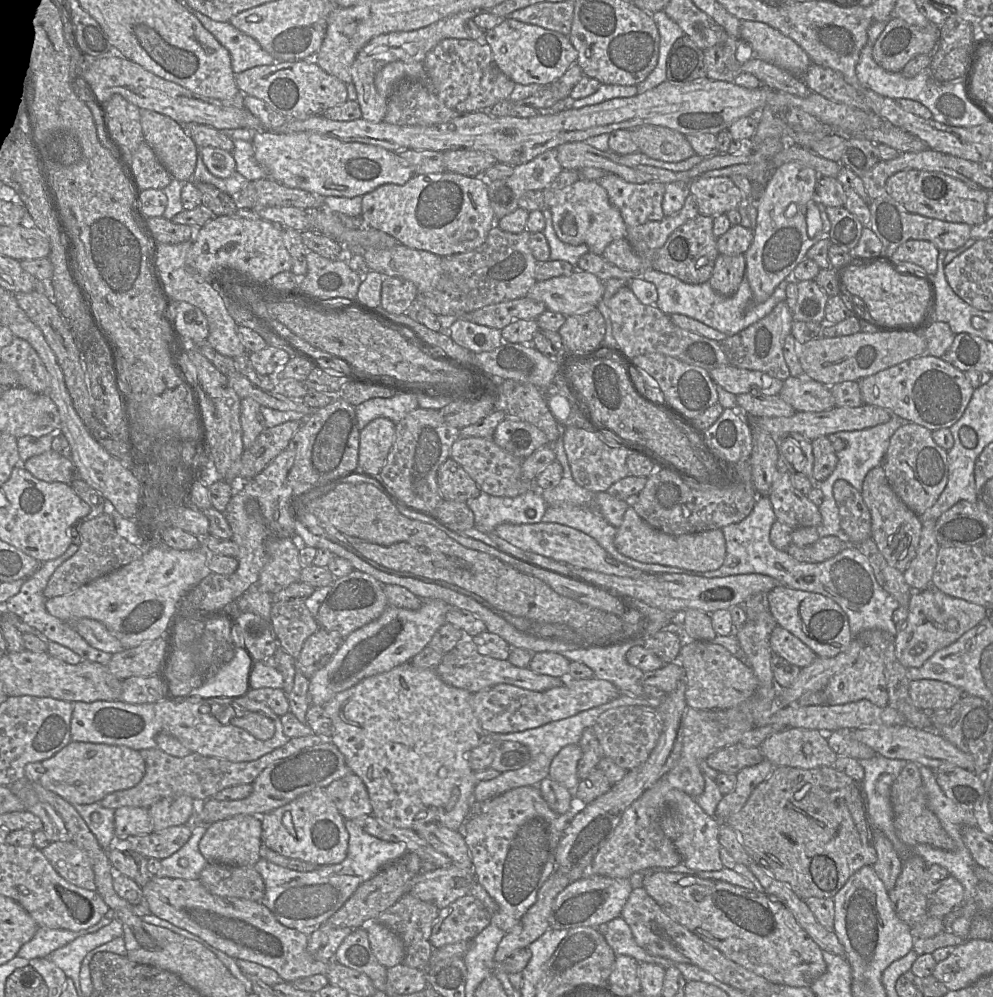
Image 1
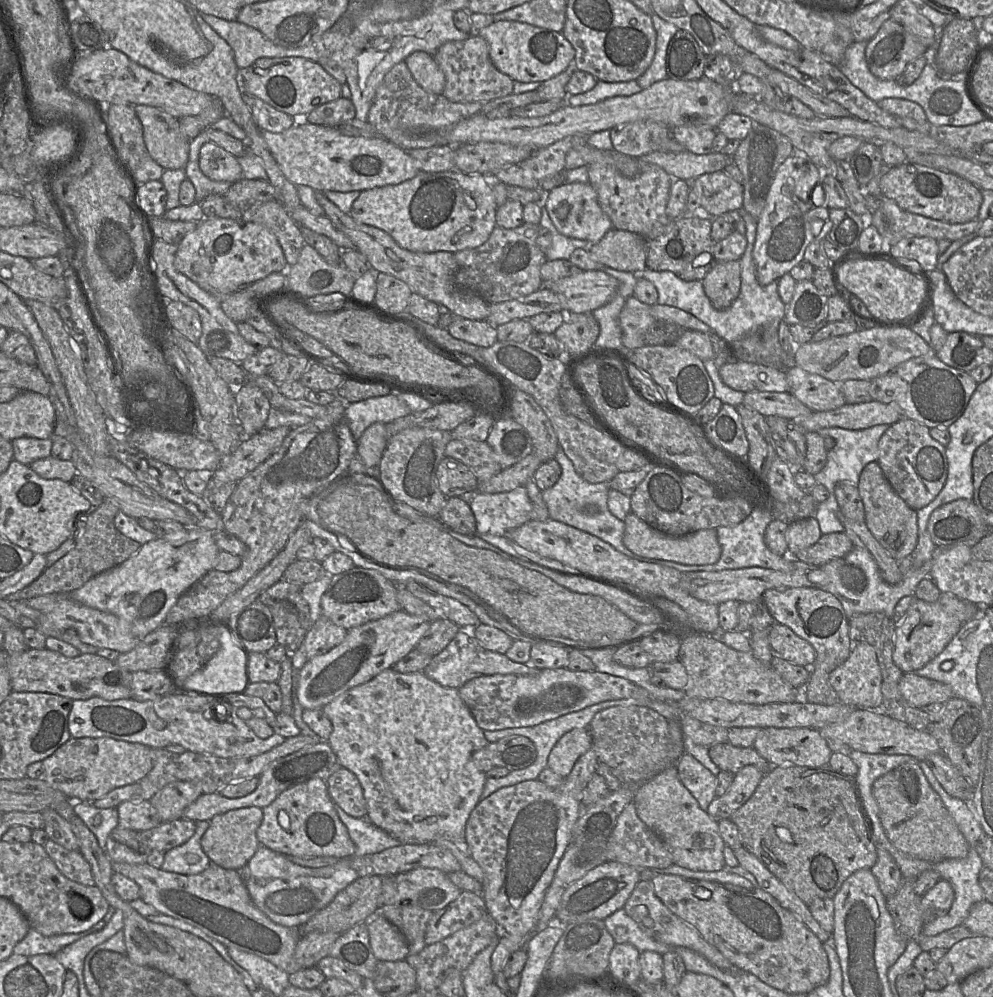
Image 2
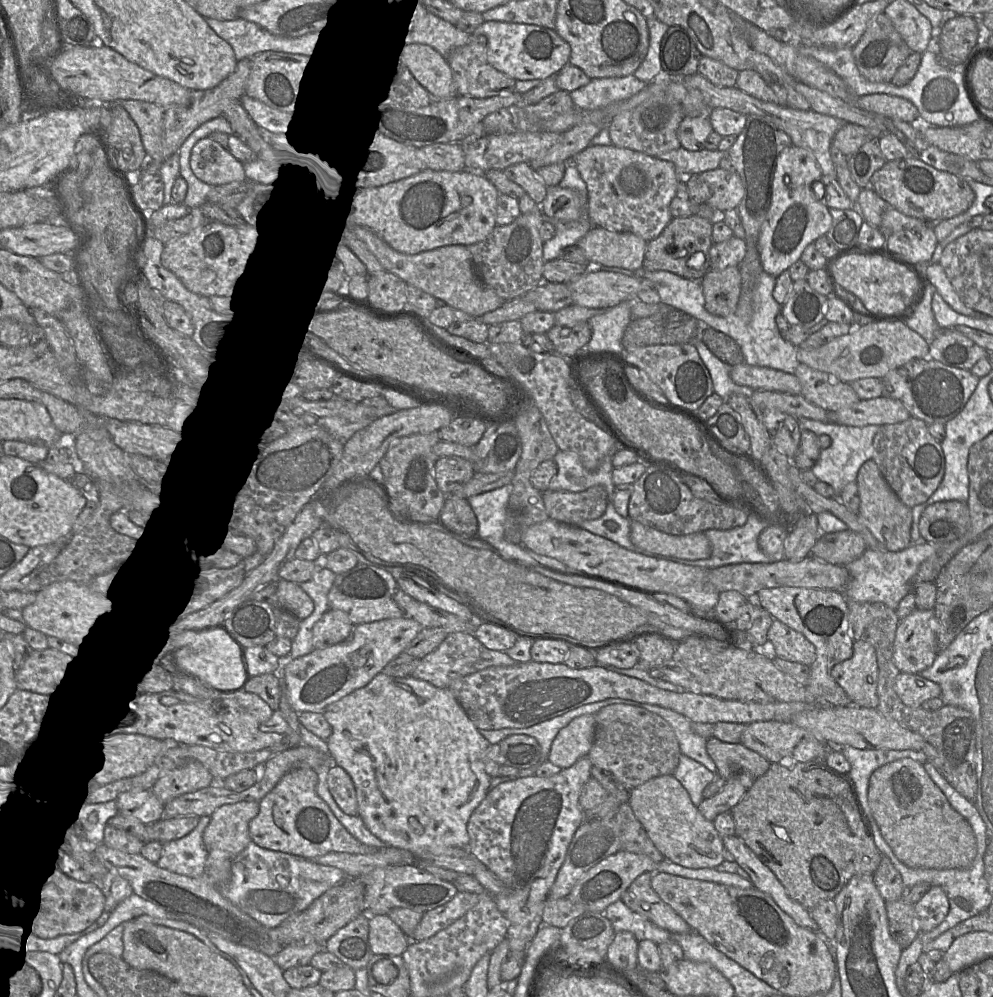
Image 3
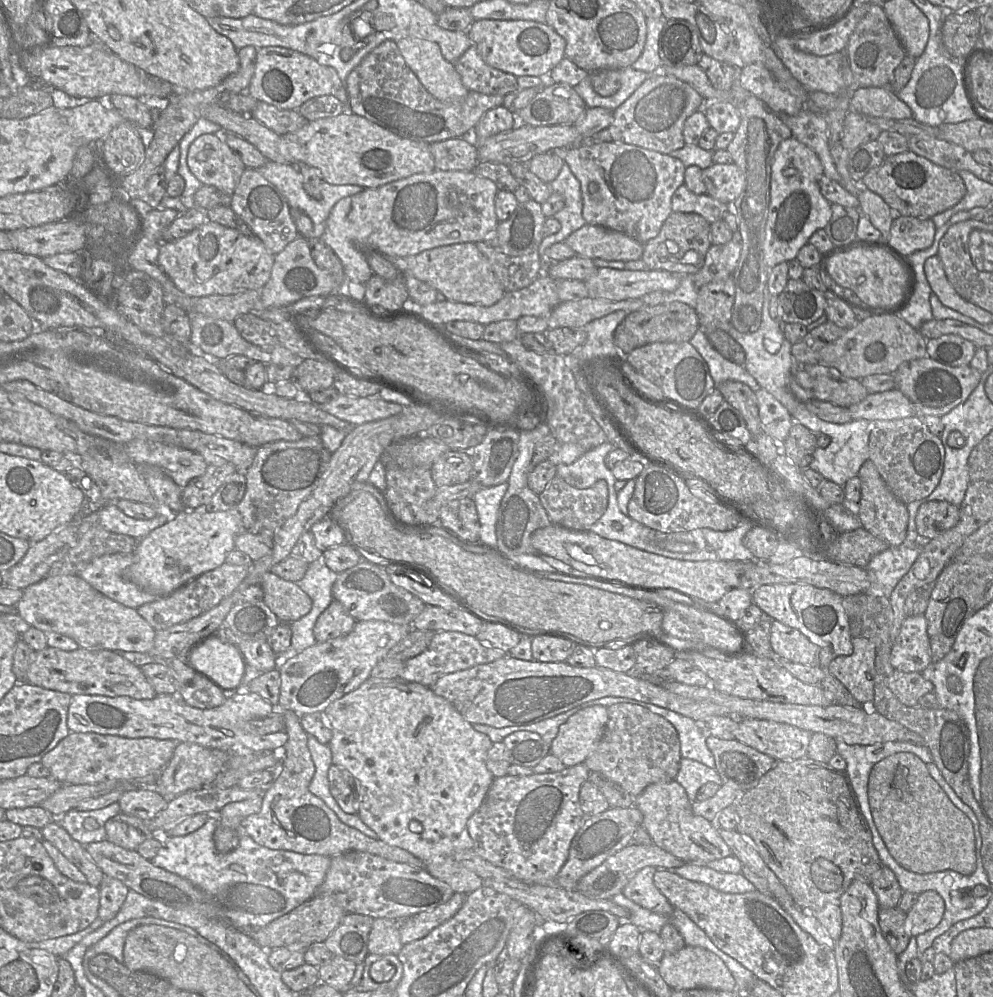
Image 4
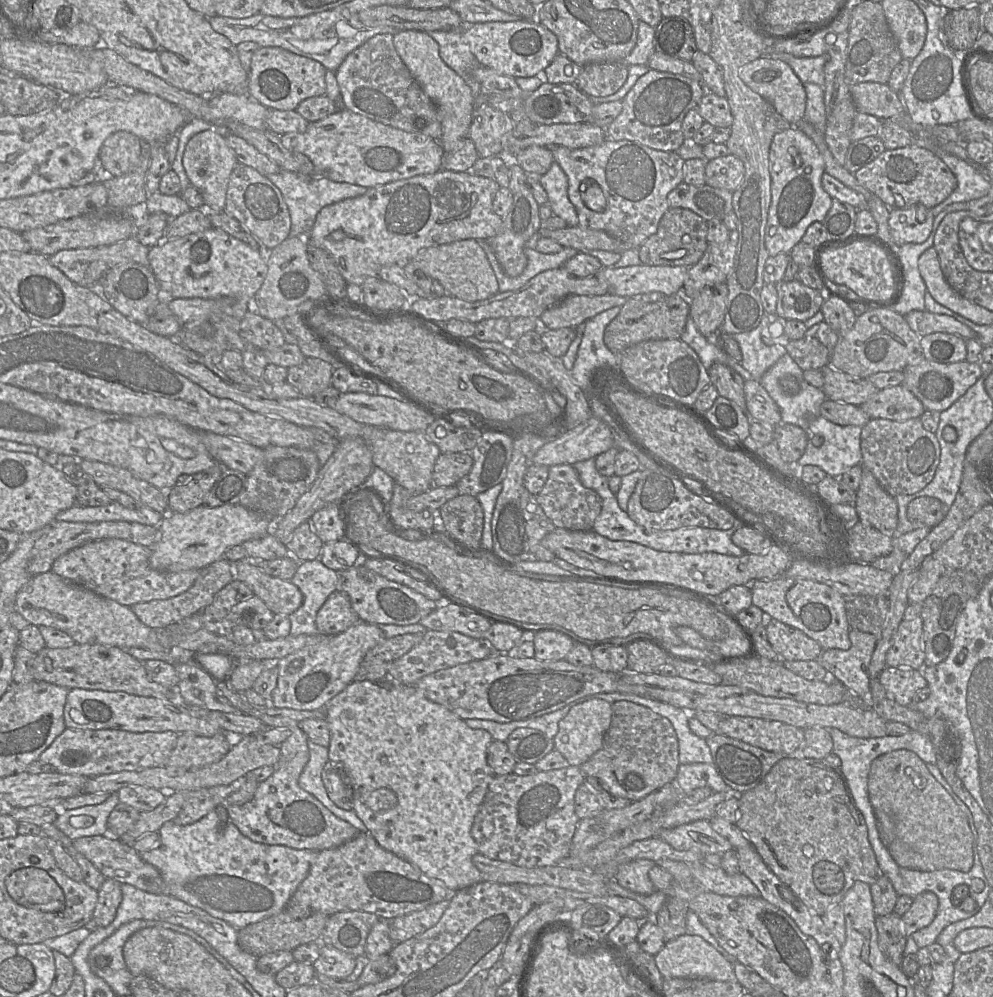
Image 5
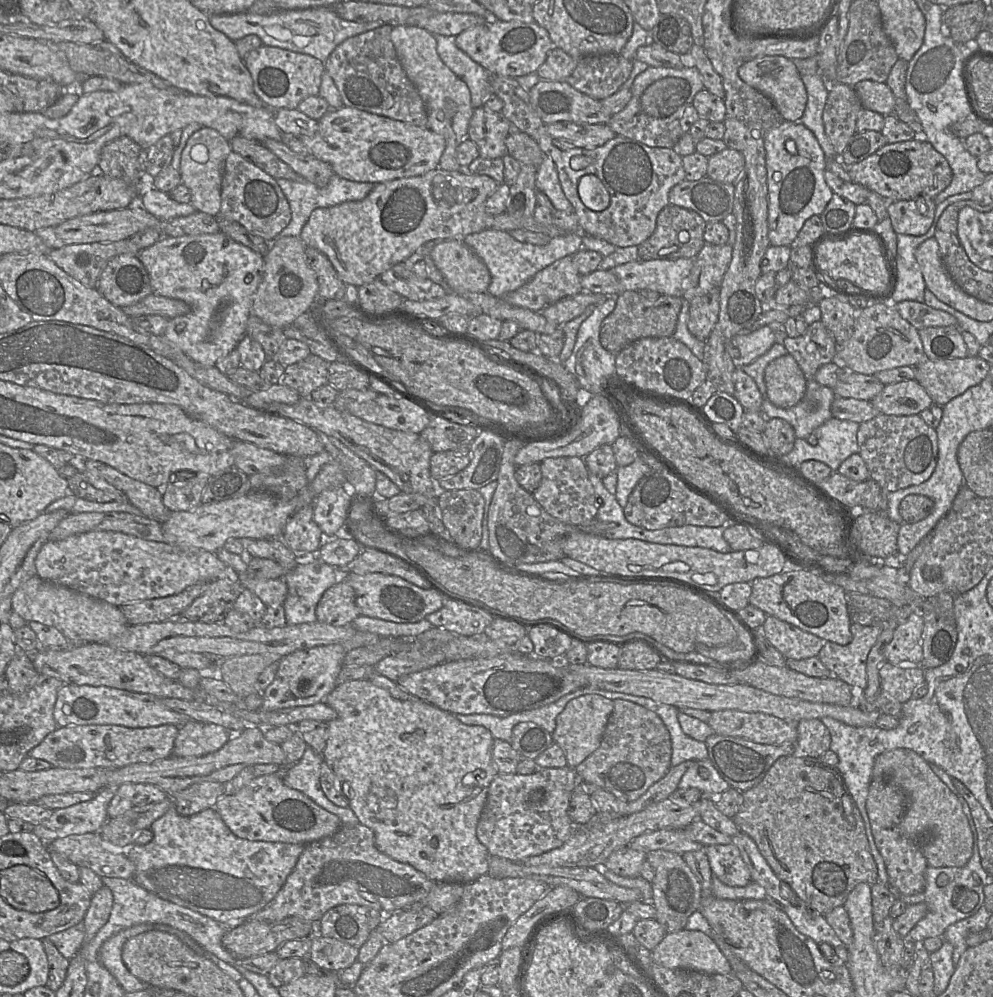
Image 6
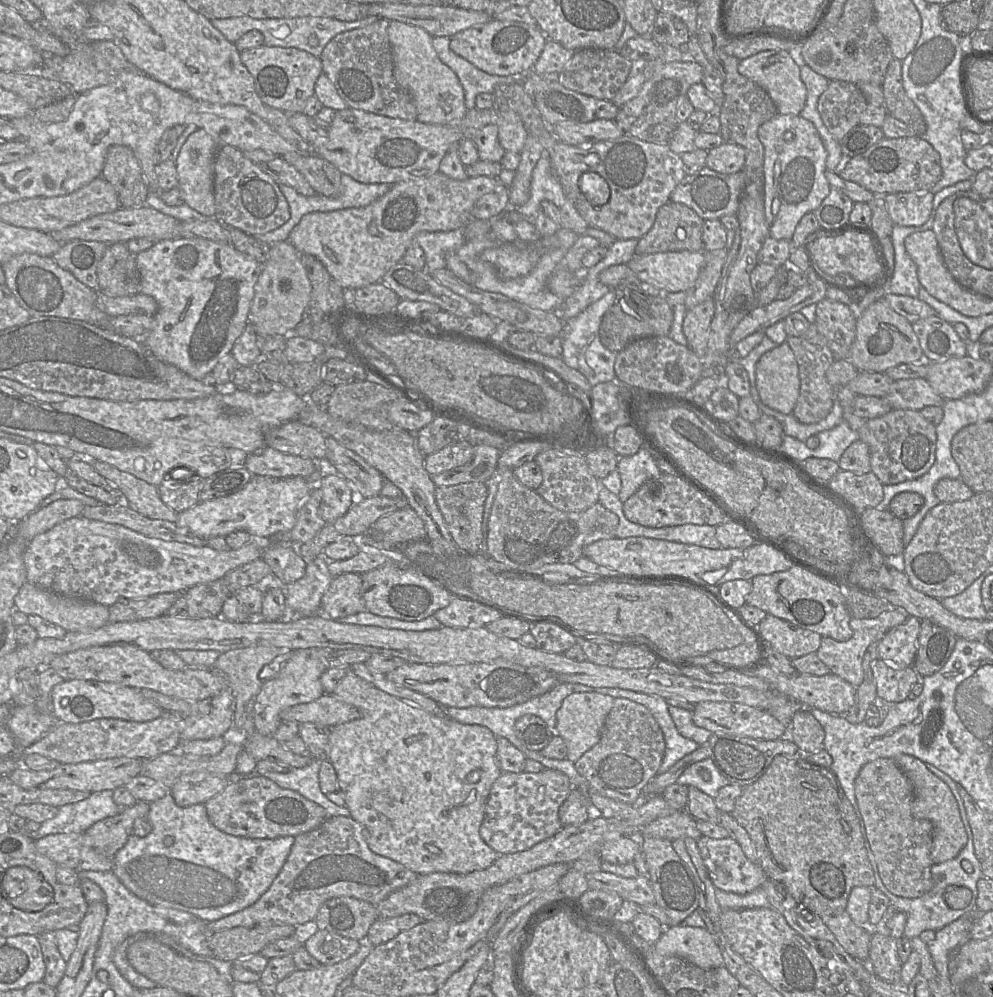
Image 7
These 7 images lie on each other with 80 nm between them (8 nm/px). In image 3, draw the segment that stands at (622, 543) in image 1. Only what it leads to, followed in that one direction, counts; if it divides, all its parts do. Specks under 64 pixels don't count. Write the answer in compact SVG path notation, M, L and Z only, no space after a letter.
M634 520L631 521L630 540L648 552L686 560L706 559L712 553L711 544L703 532L672 535Z

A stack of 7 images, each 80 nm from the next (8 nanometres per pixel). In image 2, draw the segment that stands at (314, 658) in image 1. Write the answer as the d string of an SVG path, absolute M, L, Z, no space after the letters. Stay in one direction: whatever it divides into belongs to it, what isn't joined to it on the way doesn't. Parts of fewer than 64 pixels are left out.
M321 616L311 626L303 642L307 659L324 654L339 645L345 639L347 632L347 629Z

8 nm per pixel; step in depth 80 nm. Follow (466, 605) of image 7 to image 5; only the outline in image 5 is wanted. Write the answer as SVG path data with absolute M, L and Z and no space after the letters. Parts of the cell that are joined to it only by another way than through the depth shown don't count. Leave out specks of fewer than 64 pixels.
M443 602L419 622L426 630L456 631L481 639L491 626L491 619L452 603Z

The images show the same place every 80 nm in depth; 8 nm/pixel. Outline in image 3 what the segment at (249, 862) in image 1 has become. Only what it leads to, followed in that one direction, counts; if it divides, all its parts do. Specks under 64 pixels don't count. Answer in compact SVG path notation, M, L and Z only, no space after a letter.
M243 801L225 804L212 815L203 833L203 842L210 852L221 850L231 858L240 854L251 841L249 822L258 815L260 802Z

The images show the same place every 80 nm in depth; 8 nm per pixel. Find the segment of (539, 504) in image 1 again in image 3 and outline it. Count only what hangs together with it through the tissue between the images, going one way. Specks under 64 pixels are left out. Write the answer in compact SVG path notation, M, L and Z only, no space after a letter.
M512 485L487 491L468 498L478 520L478 537L487 542L504 539L506 508Z

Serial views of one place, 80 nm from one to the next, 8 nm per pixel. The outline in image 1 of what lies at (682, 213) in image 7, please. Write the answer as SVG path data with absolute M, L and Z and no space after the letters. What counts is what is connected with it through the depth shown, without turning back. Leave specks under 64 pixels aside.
M699 214L674 230L657 252L652 269L670 274L687 284L708 282L719 256L717 238L713 234L713 219Z

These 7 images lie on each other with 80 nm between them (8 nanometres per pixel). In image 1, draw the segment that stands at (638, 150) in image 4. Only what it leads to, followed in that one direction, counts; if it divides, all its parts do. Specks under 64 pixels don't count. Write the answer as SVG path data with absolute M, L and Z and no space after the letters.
M611 173L597 181L607 192L627 228L661 221L665 216L662 202L666 184L660 182L630 183Z

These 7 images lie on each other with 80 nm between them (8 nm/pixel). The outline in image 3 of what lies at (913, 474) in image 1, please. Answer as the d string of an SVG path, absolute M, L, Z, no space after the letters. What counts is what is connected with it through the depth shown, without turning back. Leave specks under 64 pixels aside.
M911 417L895 424L880 426L873 439L874 460L884 479L906 506L926 502L941 484L945 474L945 456L941 442L929 432L928 424Z

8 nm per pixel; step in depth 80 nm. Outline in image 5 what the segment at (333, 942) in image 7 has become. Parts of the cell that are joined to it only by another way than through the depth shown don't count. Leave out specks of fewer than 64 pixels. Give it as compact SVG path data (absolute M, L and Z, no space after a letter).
M321 945L319 957L312 965L317 974L346 979L355 968L356 957L332 946Z

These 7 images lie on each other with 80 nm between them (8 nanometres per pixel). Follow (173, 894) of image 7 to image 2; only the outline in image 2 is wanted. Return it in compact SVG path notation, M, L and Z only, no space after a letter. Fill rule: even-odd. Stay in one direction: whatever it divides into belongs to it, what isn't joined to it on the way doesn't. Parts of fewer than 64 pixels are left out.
M206 820L196 822L195 833L187 842L165 852L161 869L184 875L196 875L204 871L210 859L201 847L201 838L209 823ZM261 844L249 862L237 871L241 873L255 906L273 922L289 928L298 928L306 923L340 891L360 878L354 869L340 864L319 868L300 866Z

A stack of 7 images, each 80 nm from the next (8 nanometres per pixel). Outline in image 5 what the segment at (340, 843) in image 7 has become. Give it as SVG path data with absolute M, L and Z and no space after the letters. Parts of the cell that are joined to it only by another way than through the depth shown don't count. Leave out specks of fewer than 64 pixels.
M360 832L338 847L317 852L307 877L284 909L294 918L314 912L330 916L342 911L363 911L392 920L443 900L450 902L450 893L412 863L381 848L369 832Z

